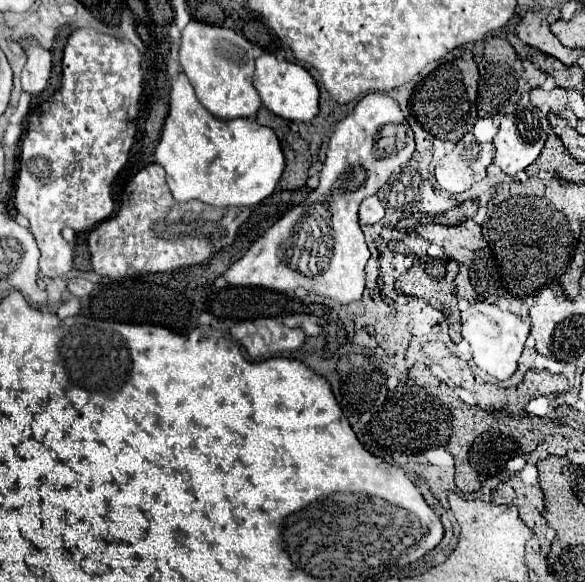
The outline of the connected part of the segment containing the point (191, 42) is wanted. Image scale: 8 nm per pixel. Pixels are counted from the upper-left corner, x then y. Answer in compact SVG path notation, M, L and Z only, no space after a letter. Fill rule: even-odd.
M189 21L187 27L181 31L181 49L179 49L179 61L181 69L191 81L197 99L201 105L217 119L229 121L237 117L253 117L259 107L261 99L251 85L253 69L255 69L255 57L253 57L253 45L239 33L215 27L199 21Z

